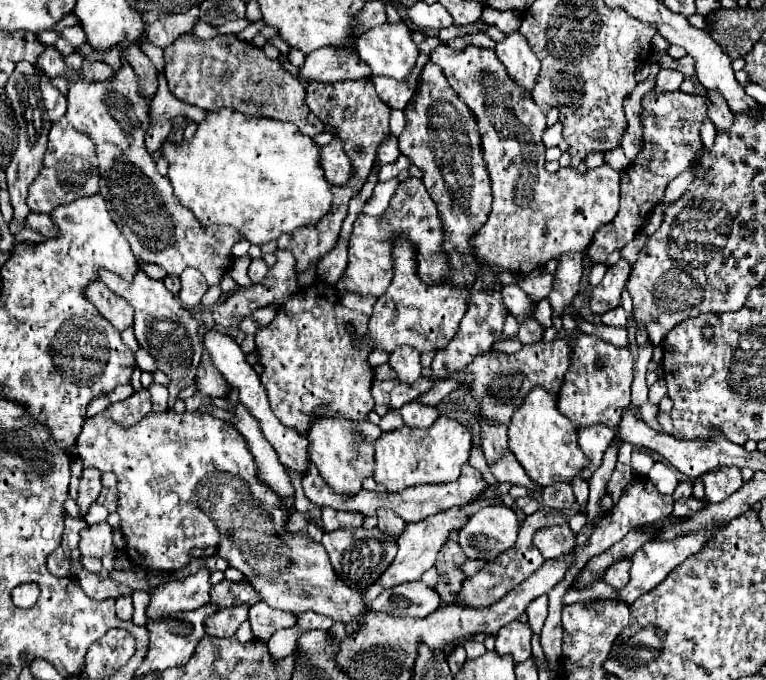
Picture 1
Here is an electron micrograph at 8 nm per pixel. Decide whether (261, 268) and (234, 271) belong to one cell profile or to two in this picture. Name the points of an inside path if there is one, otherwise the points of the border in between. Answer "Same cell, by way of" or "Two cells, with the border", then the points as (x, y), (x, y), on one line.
Two cells, with the border (252, 259), (251, 265), (249, 266), (248, 275), (251, 279), (251, 282), (254, 283)

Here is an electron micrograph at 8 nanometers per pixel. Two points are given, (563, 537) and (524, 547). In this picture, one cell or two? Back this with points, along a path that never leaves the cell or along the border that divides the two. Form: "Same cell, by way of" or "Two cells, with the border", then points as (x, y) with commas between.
Two cells, with the border (546, 561), (543, 558), (543, 554), (533, 544), (534, 535), (539, 530), (568, 523)

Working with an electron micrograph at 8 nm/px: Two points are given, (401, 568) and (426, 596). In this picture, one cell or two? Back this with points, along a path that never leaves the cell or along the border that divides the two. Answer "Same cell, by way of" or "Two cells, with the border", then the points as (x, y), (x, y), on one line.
Two cells, with the border (368, 605), (384, 589), (394, 588), (397, 584), (405, 582), (422, 581)

